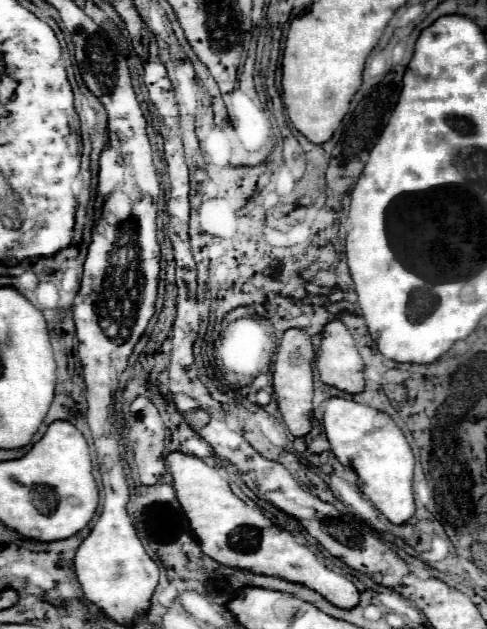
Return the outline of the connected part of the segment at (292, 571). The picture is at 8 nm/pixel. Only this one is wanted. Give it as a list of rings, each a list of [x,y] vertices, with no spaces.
[[[180,451],[170,453],[166,457],[166,463],[174,477],[176,497],[190,521],[200,549],[208,557],[226,567],[246,569],[258,575],[280,577],[292,583],[306,585],[308,589],[318,591],[324,599],[342,609],[354,609],[360,603],[360,593],[352,581],[330,571],[308,547],[296,543],[288,531],[278,529],[258,509],[248,507],[242,499],[238,499],[230,491],[226,479],[214,467],[206,465],[194,455],[186,455]]]

